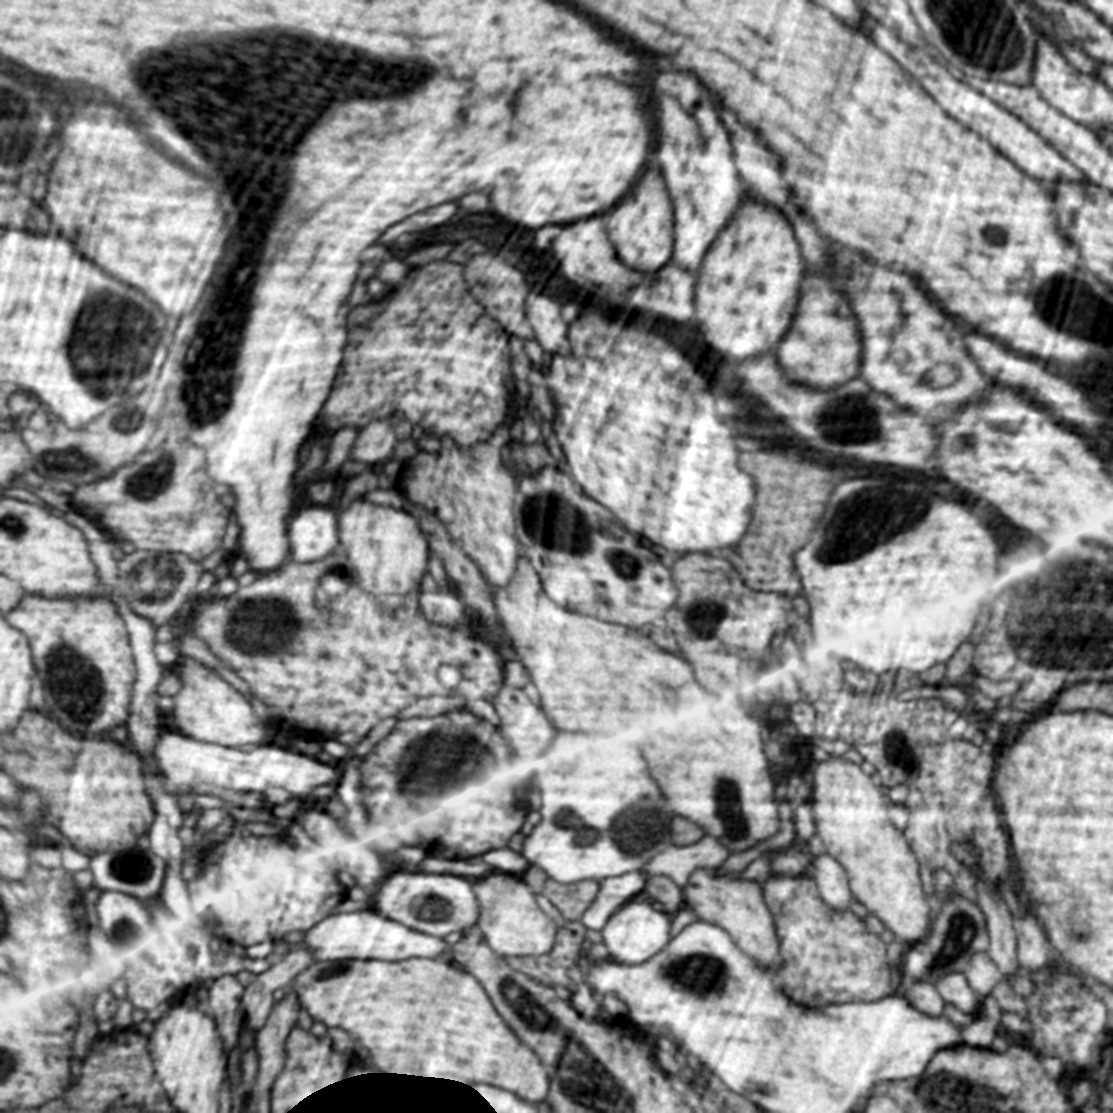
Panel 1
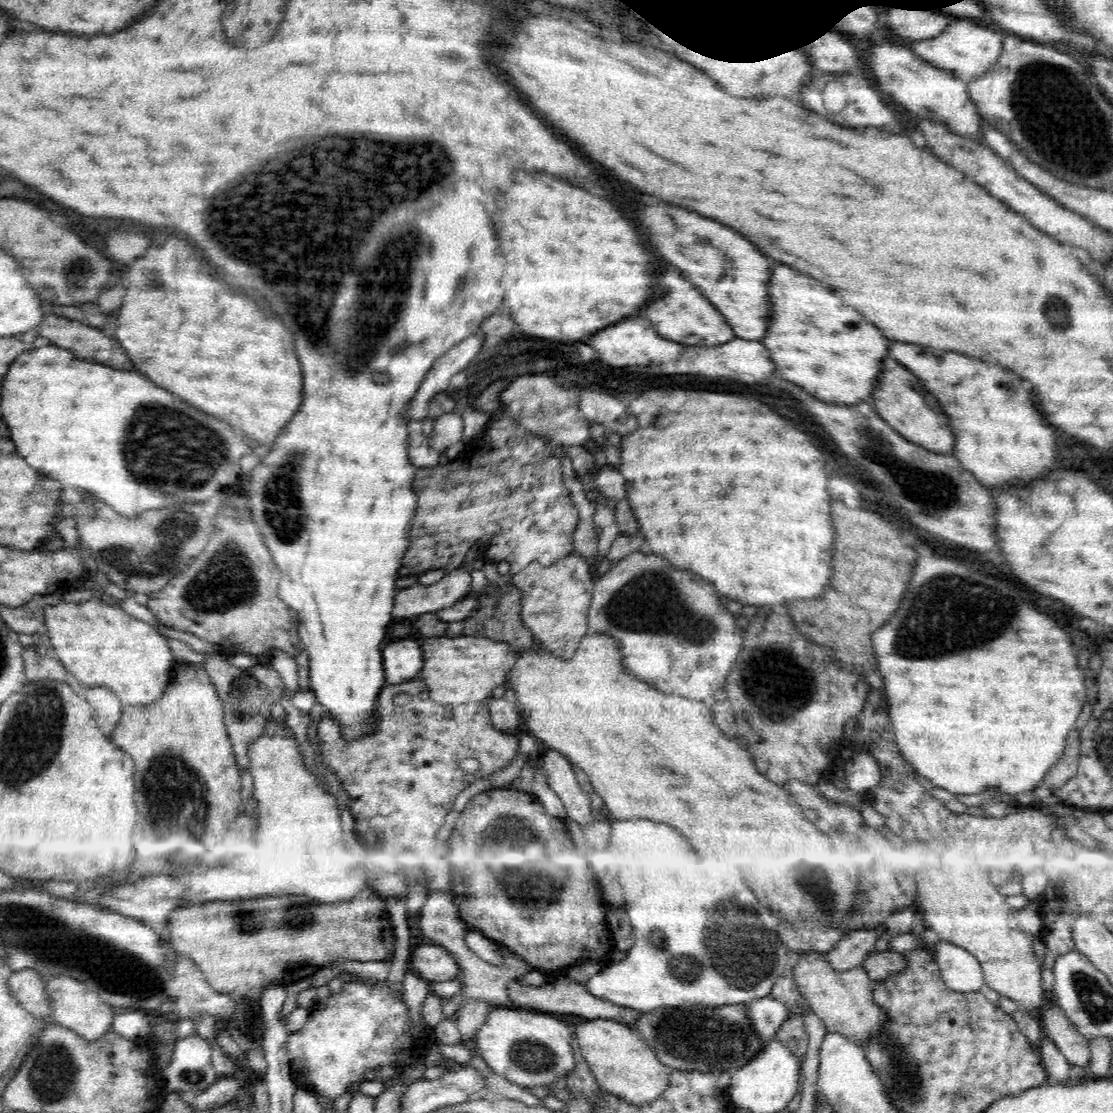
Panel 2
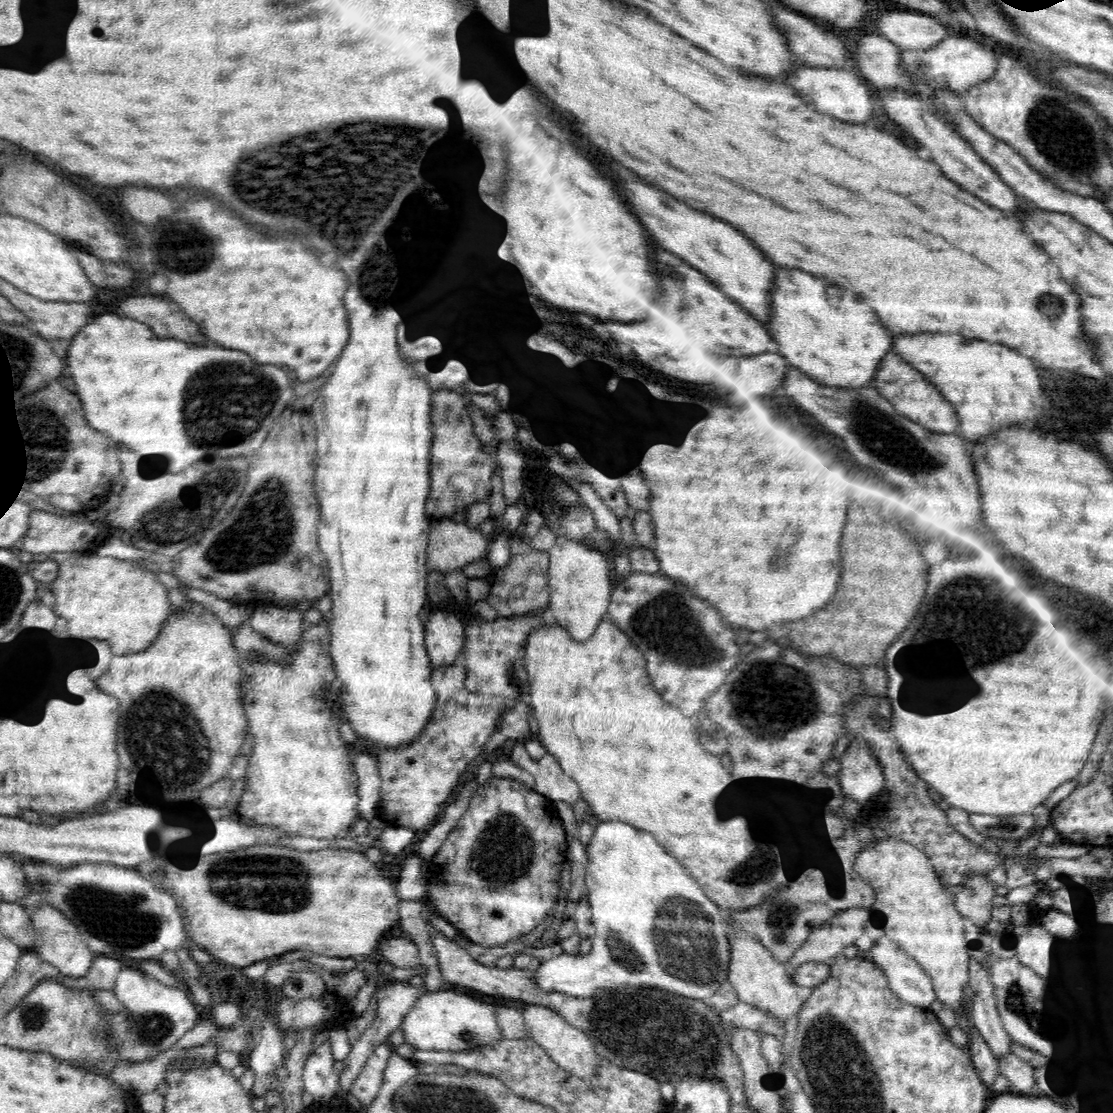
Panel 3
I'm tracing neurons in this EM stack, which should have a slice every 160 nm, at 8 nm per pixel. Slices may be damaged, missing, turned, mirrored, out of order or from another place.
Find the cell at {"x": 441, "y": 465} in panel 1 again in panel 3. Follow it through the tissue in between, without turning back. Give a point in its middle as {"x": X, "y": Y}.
{"x": 578, "y": 584}

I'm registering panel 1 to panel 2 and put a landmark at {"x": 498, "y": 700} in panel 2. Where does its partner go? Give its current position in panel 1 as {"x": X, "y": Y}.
{"x": 437, "y": 594}

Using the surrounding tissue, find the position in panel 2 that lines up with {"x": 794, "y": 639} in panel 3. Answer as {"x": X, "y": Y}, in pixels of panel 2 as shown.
{"x": 783, "y": 608}

